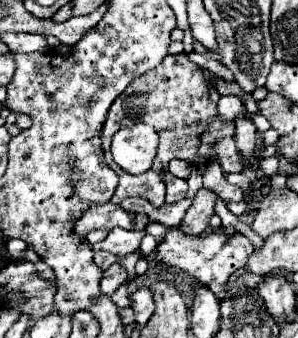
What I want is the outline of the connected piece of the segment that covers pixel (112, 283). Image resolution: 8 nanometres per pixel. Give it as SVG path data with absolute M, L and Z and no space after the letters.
M111 264L105 272L103 272L103 280L101 280L101 290L105 296L113 296L115 290L127 280L127 272L121 264Z

